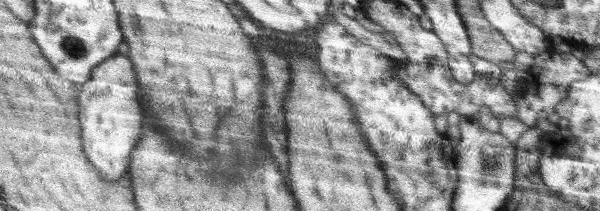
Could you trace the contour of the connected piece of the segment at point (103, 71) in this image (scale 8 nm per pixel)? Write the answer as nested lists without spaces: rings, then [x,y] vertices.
[[[117,52],[94,67],[90,79],[78,87],[82,88],[79,91],[78,116],[84,152],[105,180],[117,181],[118,176],[126,171],[130,154],[138,146],[142,124],[140,104],[136,100],[138,84],[134,80],[130,59]]]

